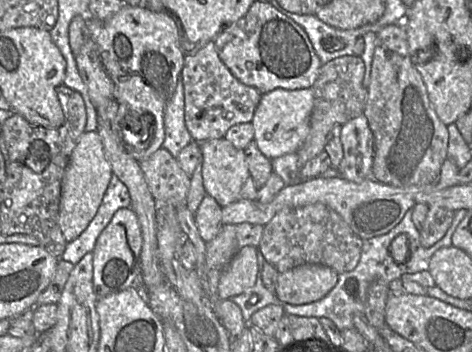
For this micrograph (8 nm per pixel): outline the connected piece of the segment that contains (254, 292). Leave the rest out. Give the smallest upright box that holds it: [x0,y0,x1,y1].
[229,253,282,323]

